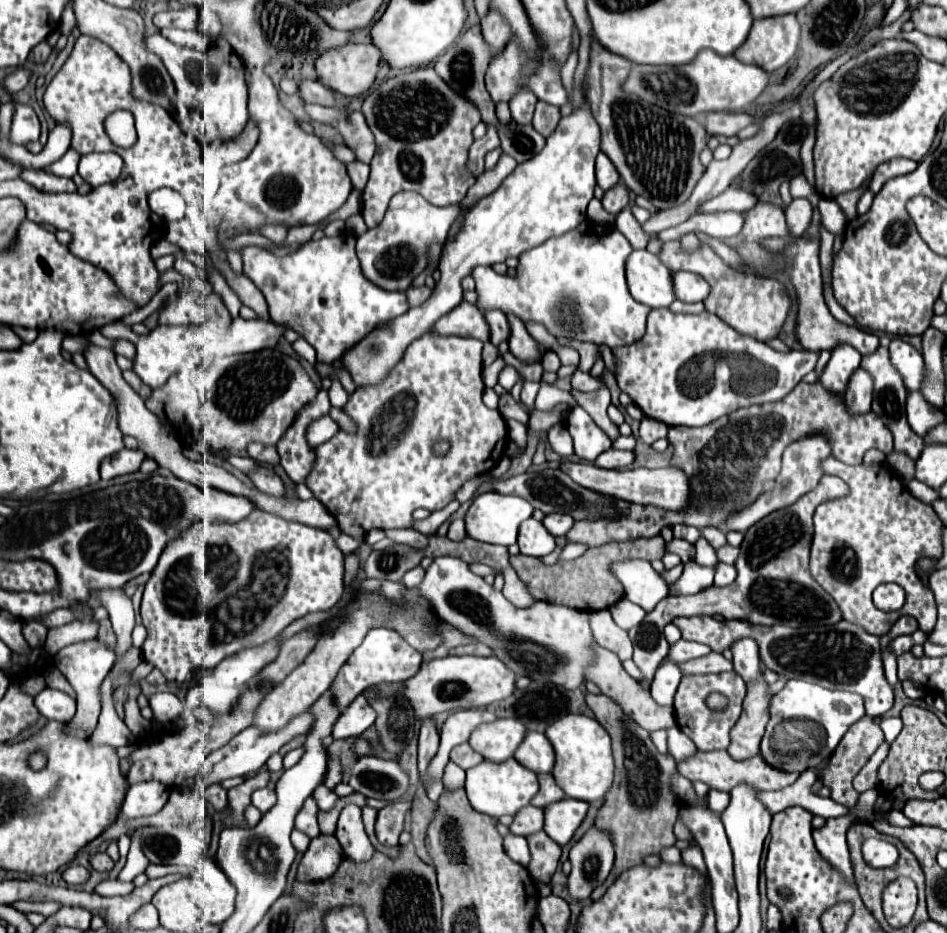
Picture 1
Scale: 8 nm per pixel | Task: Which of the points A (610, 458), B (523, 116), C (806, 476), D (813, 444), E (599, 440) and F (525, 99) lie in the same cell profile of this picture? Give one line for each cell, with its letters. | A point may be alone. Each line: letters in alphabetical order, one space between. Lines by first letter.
A
B F
C D
E

